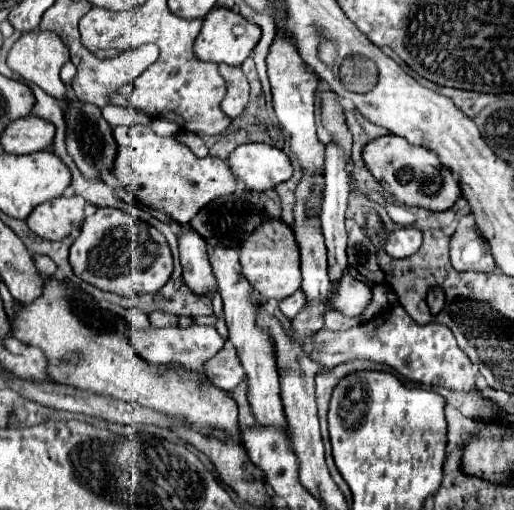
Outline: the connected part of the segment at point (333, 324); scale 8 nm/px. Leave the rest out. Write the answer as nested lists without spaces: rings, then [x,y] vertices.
[[[326,311],[324,314],[325,328],[333,331],[348,330],[360,323],[358,318],[348,318],[338,311]]]

